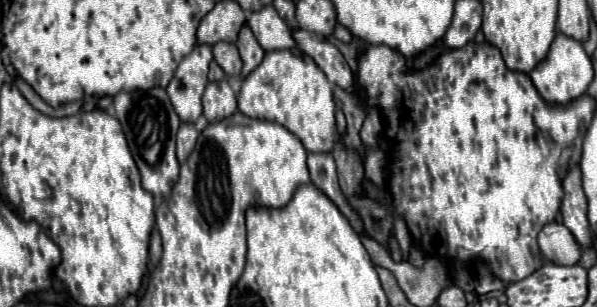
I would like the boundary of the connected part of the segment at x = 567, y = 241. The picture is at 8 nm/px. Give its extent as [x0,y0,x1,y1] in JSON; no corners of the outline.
[537,222,581,266]

